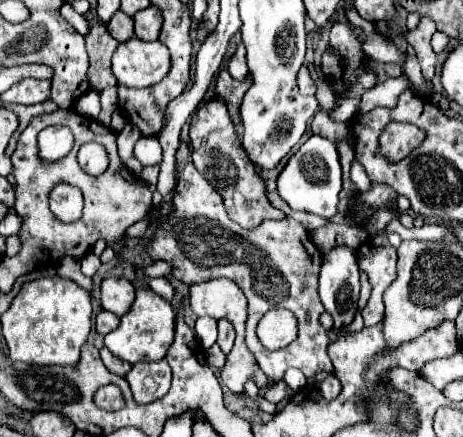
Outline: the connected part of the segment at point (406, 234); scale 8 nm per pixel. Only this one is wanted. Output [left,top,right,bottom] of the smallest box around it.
[385,219,447,241]

